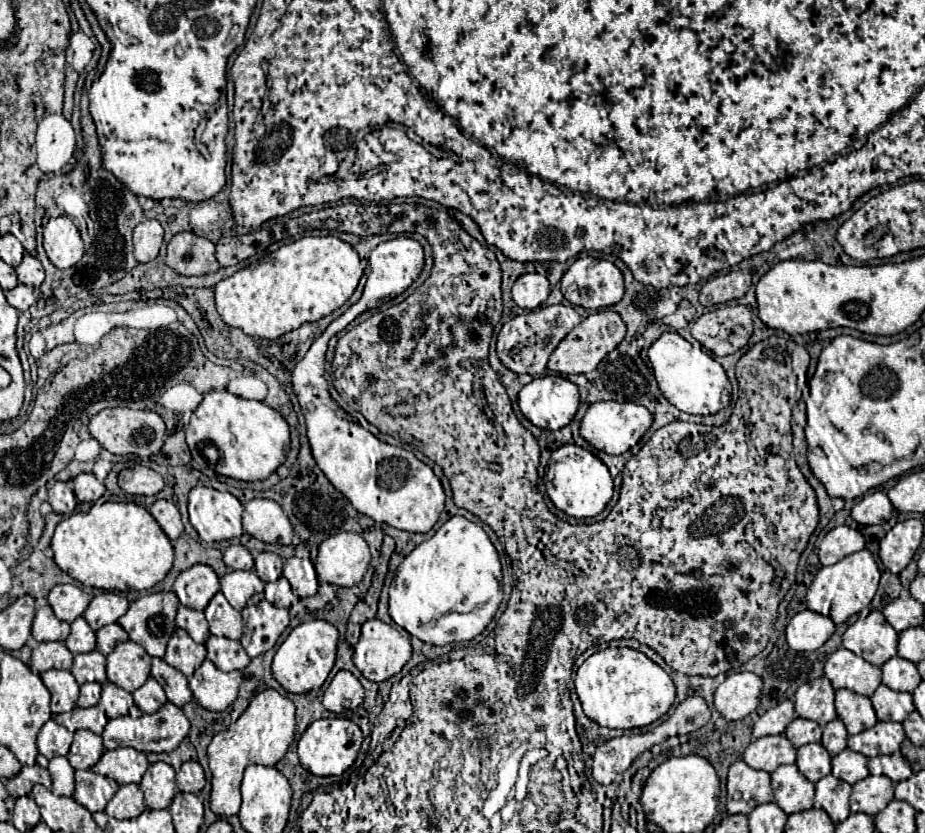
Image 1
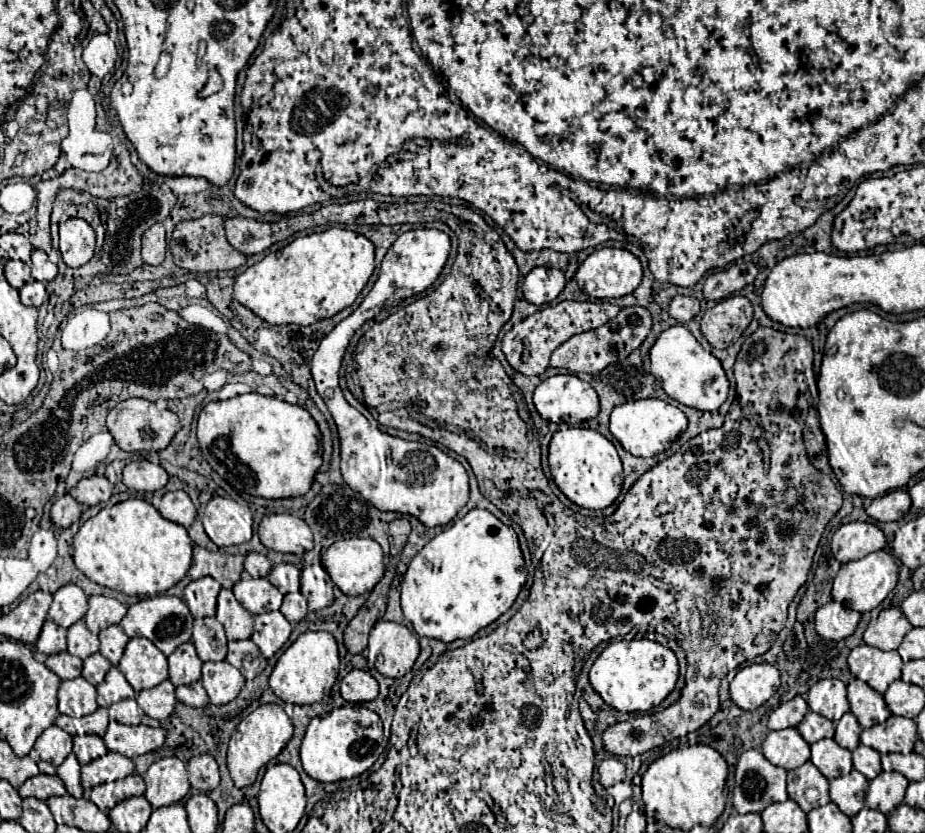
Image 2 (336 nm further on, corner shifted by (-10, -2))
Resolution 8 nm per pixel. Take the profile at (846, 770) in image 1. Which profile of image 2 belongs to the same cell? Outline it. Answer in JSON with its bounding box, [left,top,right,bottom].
[853,745,881,781]

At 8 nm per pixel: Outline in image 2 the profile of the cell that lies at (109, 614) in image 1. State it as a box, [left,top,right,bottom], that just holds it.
[85,595,127,635]

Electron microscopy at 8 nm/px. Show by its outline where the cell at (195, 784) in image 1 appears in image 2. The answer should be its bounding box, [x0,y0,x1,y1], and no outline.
[187,753,219,791]

